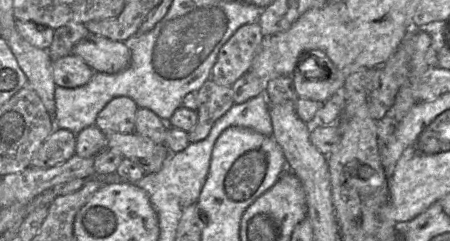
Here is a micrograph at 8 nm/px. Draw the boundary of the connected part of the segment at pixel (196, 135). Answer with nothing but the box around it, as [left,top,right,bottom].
[188,79,234,143]

